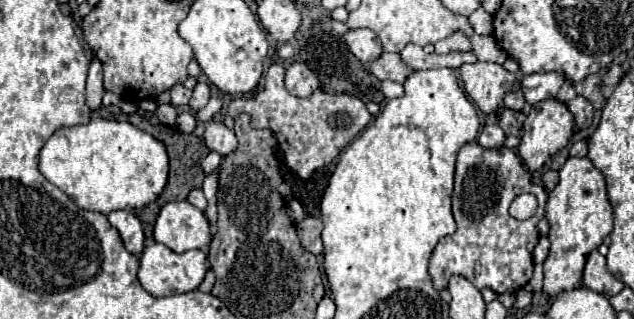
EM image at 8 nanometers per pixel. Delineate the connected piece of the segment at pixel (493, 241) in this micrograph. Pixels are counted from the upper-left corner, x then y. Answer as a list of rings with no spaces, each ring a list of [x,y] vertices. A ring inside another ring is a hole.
[[[477,141],[461,147],[457,155],[453,217],[457,231],[443,237],[431,259],[429,275],[437,291],[445,289],[453,275],[469,279],[477,289],[491,289],[493,293],[515,293],[525,287],[533,275],[533,249],[539,241],[537,223],[545,215],[547,191],[531,183],[531,173],[521,163],[519,155],[507,147],[485,149]],[[521,193],[533,193],[539,201],[537,213],[527,221],[513,219],[507,209]]]

